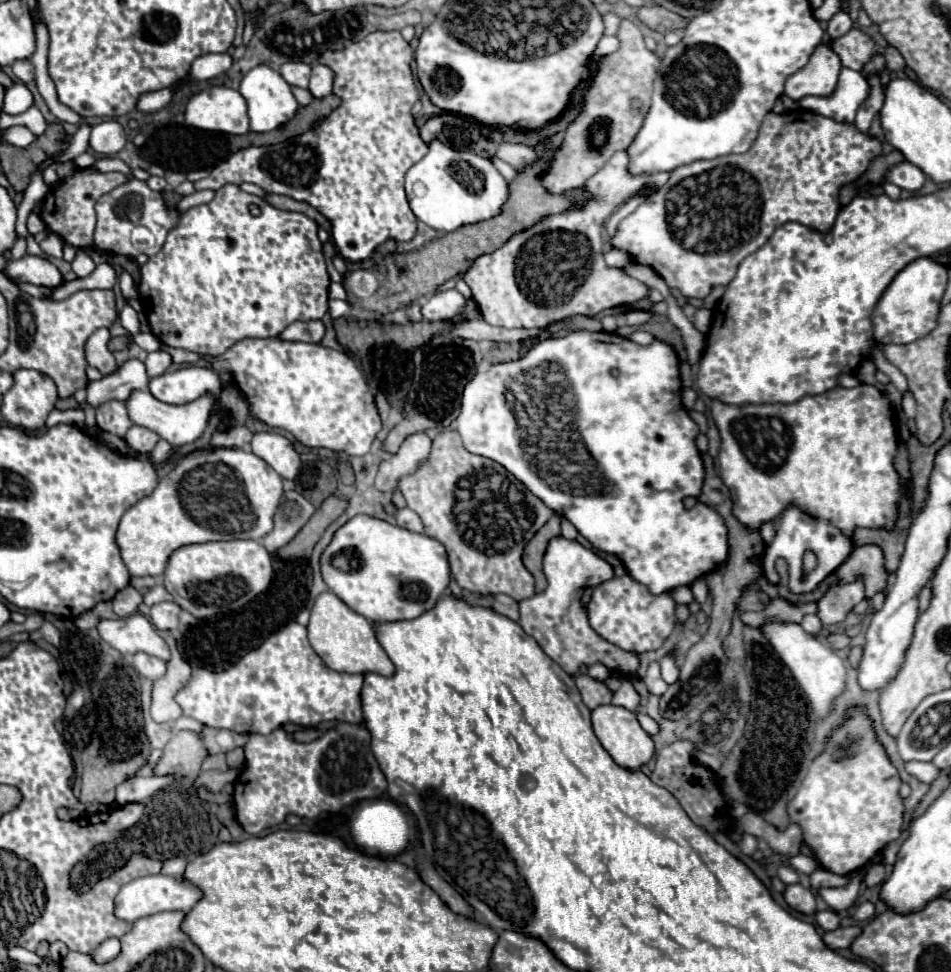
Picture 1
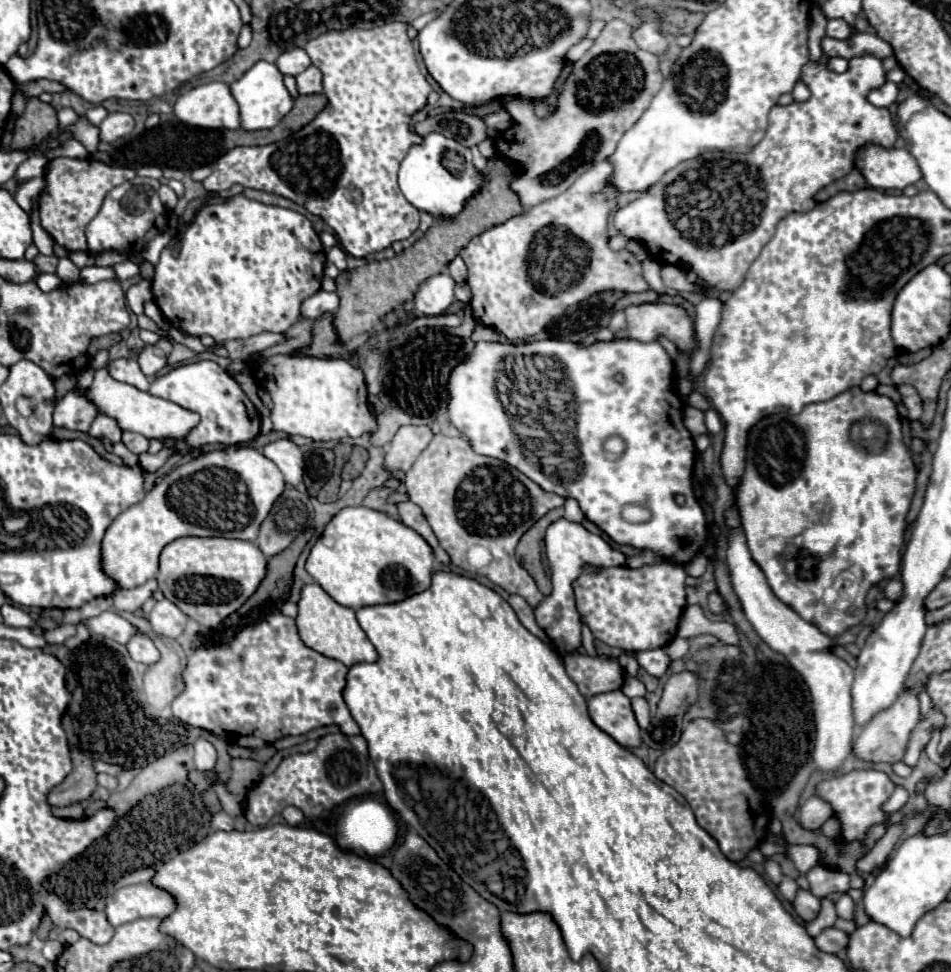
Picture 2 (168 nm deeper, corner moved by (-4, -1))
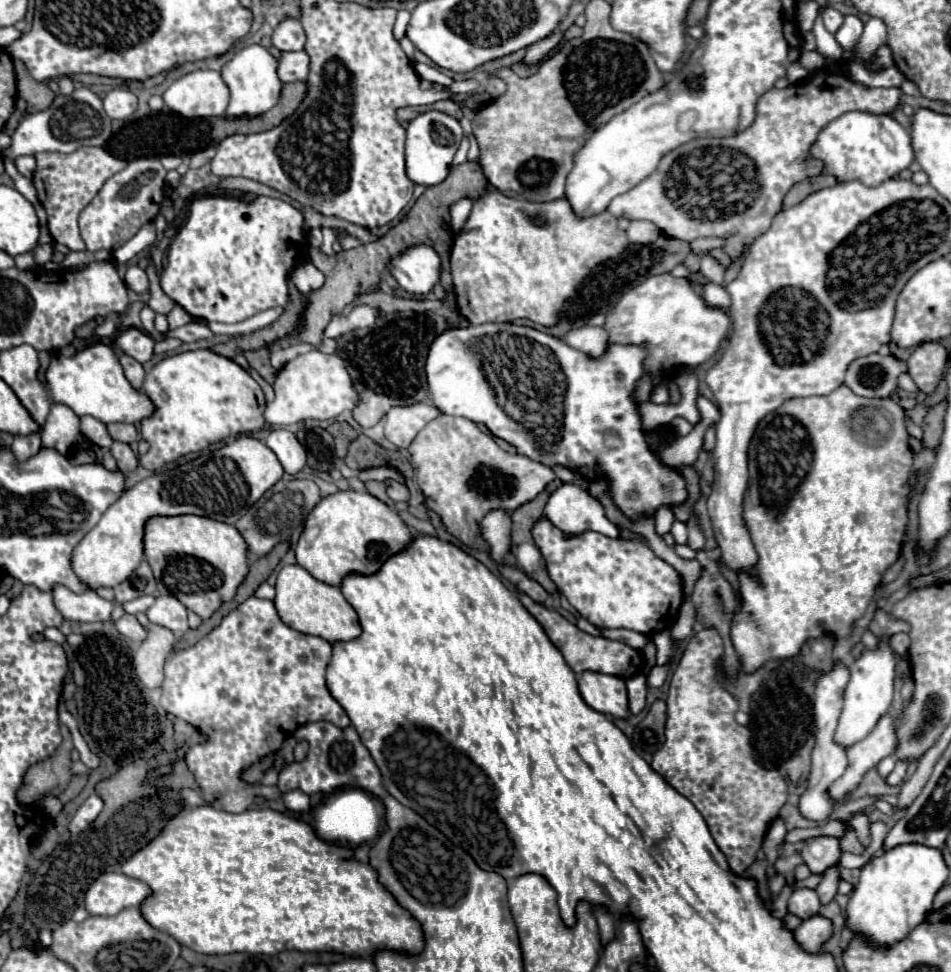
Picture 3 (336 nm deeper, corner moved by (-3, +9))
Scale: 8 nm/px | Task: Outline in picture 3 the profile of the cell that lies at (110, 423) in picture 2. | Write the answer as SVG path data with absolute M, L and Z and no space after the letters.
M90 415L80 419L80 431L82 431L82 435L86 439L90 439L98 447L110 447L112 445L112 439L110 439L110 435L106 431L106 425L102 421L90 417Z

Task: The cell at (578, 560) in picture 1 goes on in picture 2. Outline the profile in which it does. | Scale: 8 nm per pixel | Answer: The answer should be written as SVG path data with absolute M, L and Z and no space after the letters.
M559 519L549 525L547 535L545 535L545 551L549 559L549 569L551 569L551 583L553 591L547 595L539 607L535 607L535 621L537 625L547 633L551 639L551 649L559 653L561 657L575 653L581 647L581 617L575 607L575 593L573 593L573 583L579 579L585 567L619 567L625 565L625 555L617 549L611 549L611 545L601 539L599 535L589 533L583 529L579 523L571 523L567 519Z

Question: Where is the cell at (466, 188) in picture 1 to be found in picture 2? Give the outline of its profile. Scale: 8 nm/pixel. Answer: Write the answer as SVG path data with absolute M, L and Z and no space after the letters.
M441 133L423 137L423 143L411 147L407 157L401 161L401 193L413 207L429 213L435 219L453 219L455 215L459 215L469 199L483 189L483 183L485 175L473 167L471 151Z

